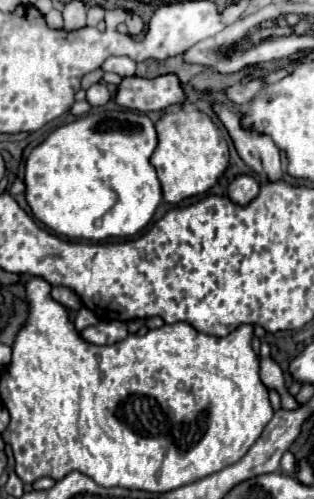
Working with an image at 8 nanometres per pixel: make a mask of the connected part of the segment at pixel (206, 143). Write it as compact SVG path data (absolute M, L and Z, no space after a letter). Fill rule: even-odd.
M181 108L177 112L165 112L157 122L159 146L151 156L151 164L157 170L157 178L163 186L163 198L169 204L179 204L185 198L193 198L209 192L215 182L225 174L229 166L229 148L219 128L211 118L197 108Z

